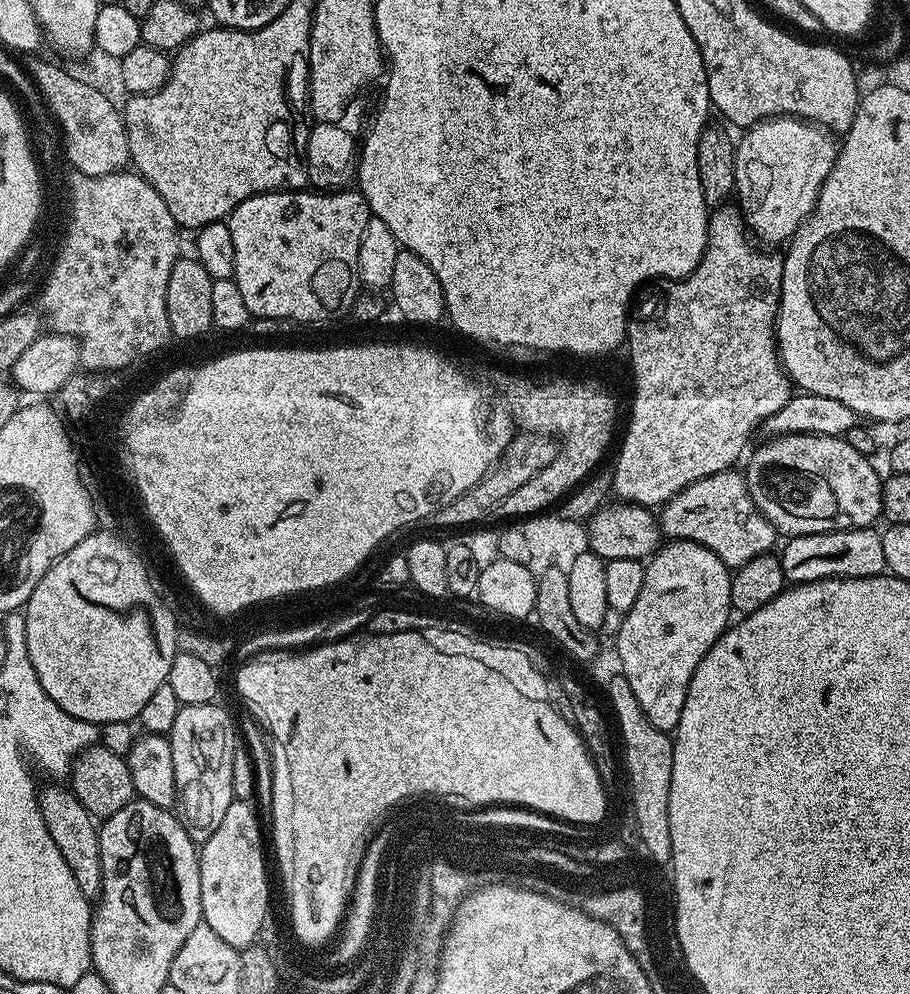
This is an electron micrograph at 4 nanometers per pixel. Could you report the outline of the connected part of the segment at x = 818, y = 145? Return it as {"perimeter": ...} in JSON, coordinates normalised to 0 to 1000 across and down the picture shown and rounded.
{"perimeter":[[[851,117],[841,119],[826,126],[816,134],[818,137],[808,146],[809,155],[809,187],[808,200],[818,224],[825,236],[836,246],[853,247],[869,242],[888,216],[897,209],[899,195],[912,175],[919,162],[921,141],[911,130],[903,129],[890,121],[881,121],[873,117]]]}

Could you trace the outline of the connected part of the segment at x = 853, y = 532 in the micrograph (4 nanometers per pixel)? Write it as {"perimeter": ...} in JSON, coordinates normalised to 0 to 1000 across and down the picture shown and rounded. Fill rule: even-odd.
{"perimeter":[[[955,529],[869,540],[862,555],[856,556],[863,585],[885,588],[896,584],[929,584],[968,578],[974,571],[974,557],[969,557],[969,538],[963,533]]]}

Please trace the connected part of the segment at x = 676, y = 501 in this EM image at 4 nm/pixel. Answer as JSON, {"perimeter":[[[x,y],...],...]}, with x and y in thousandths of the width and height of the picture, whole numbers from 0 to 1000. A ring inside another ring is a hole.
{"perimeter":[[[801,473],[754,489],[724,512],[725,534],[738,543],[762,543],[776,549],[802,573],[820,569],[824,561],[845,558],[855,542],[853,531],[829,509],[822,487],[812,474]]]}

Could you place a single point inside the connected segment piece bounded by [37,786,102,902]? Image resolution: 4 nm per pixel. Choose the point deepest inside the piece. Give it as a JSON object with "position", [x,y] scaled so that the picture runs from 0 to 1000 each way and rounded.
{"position":[82,838]}

